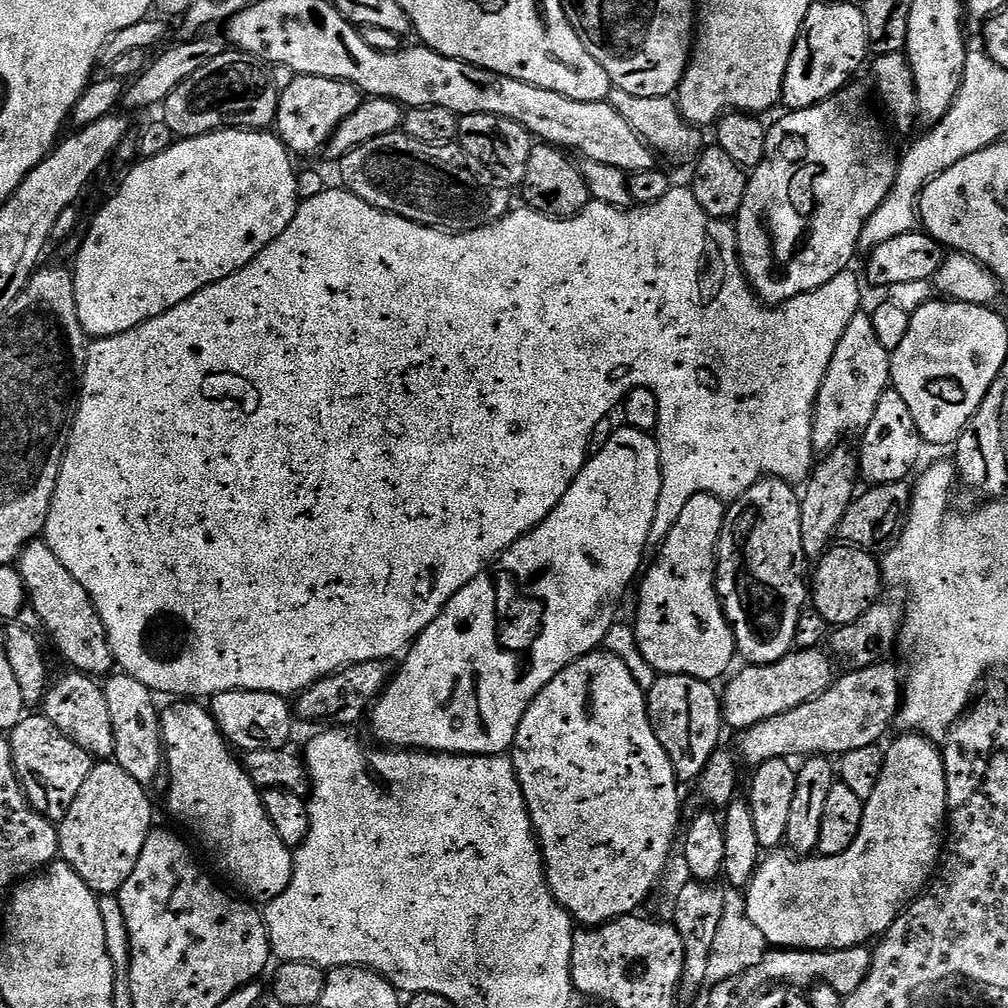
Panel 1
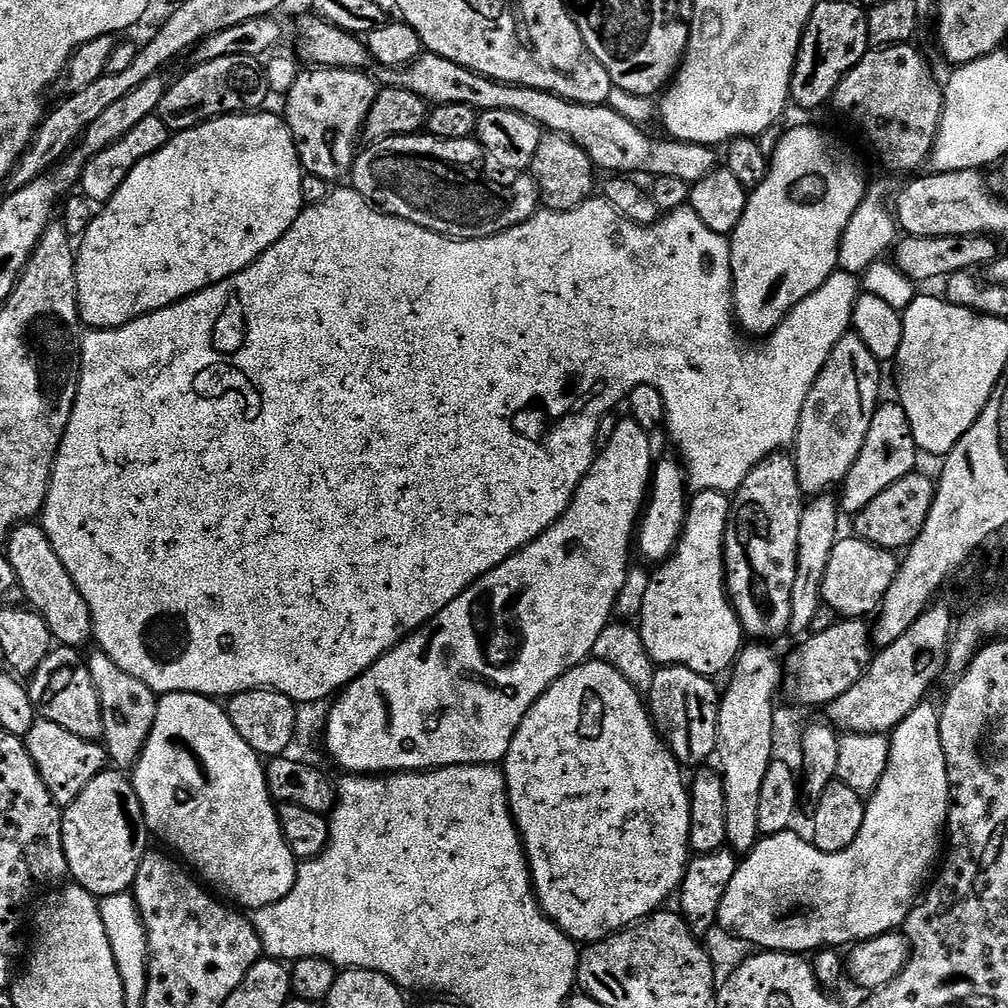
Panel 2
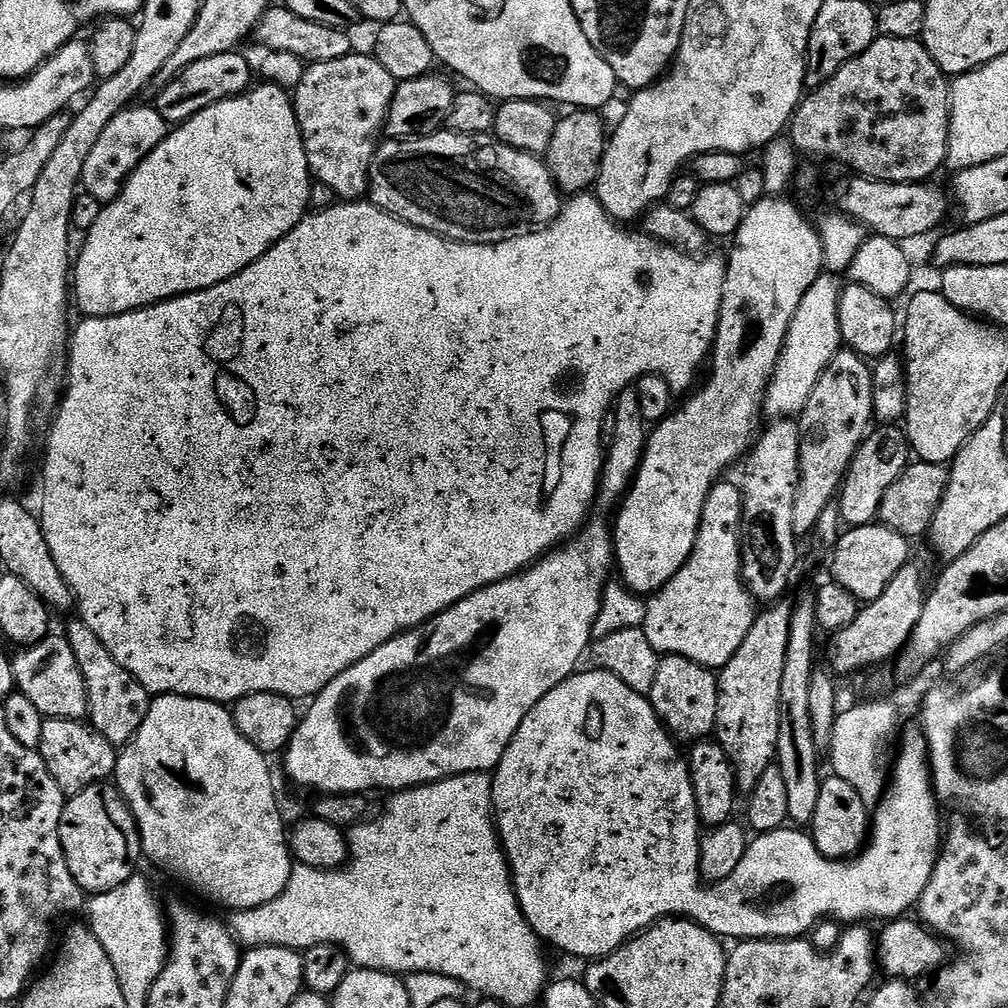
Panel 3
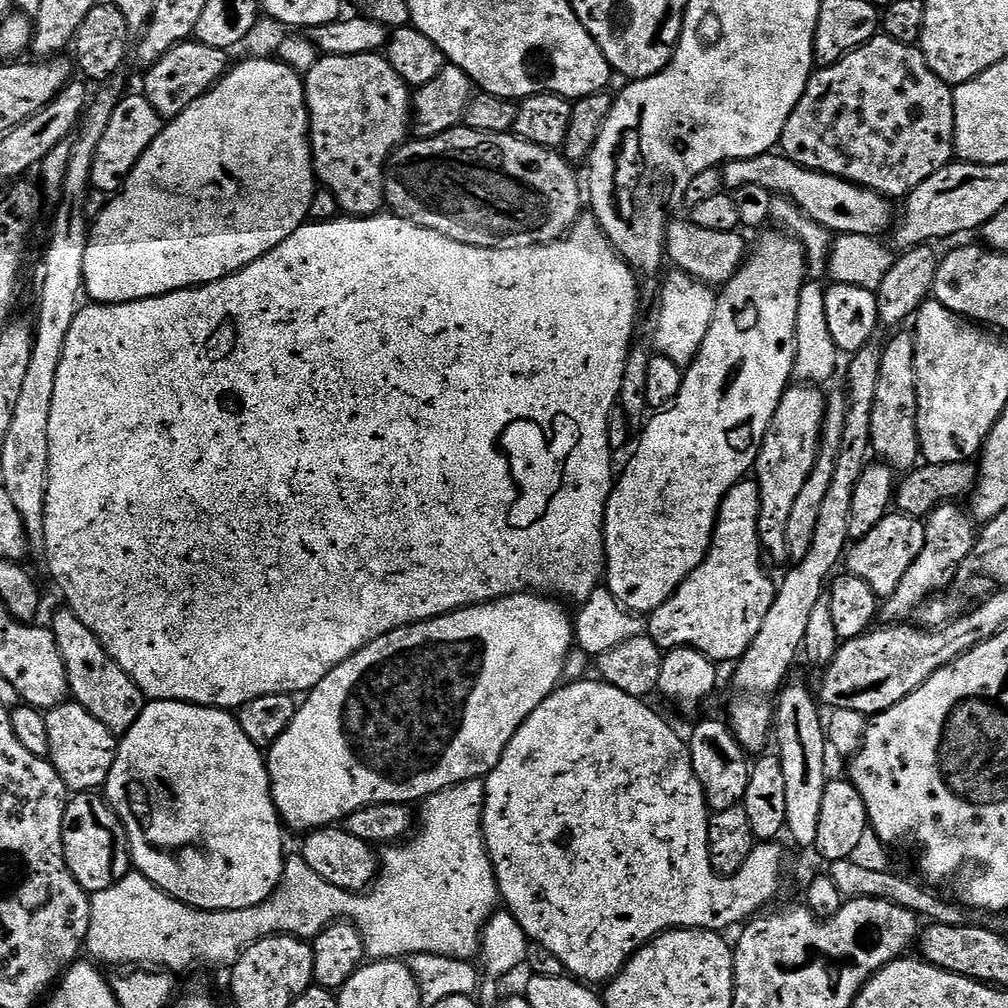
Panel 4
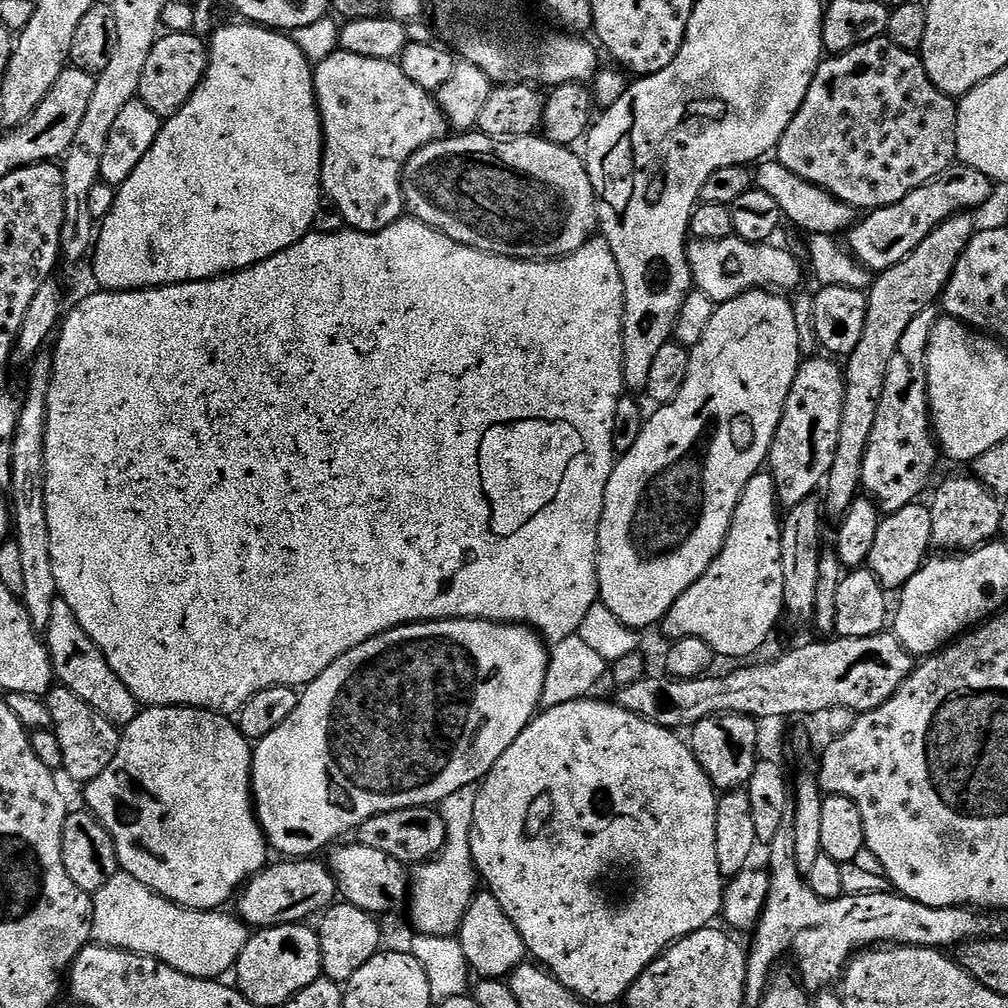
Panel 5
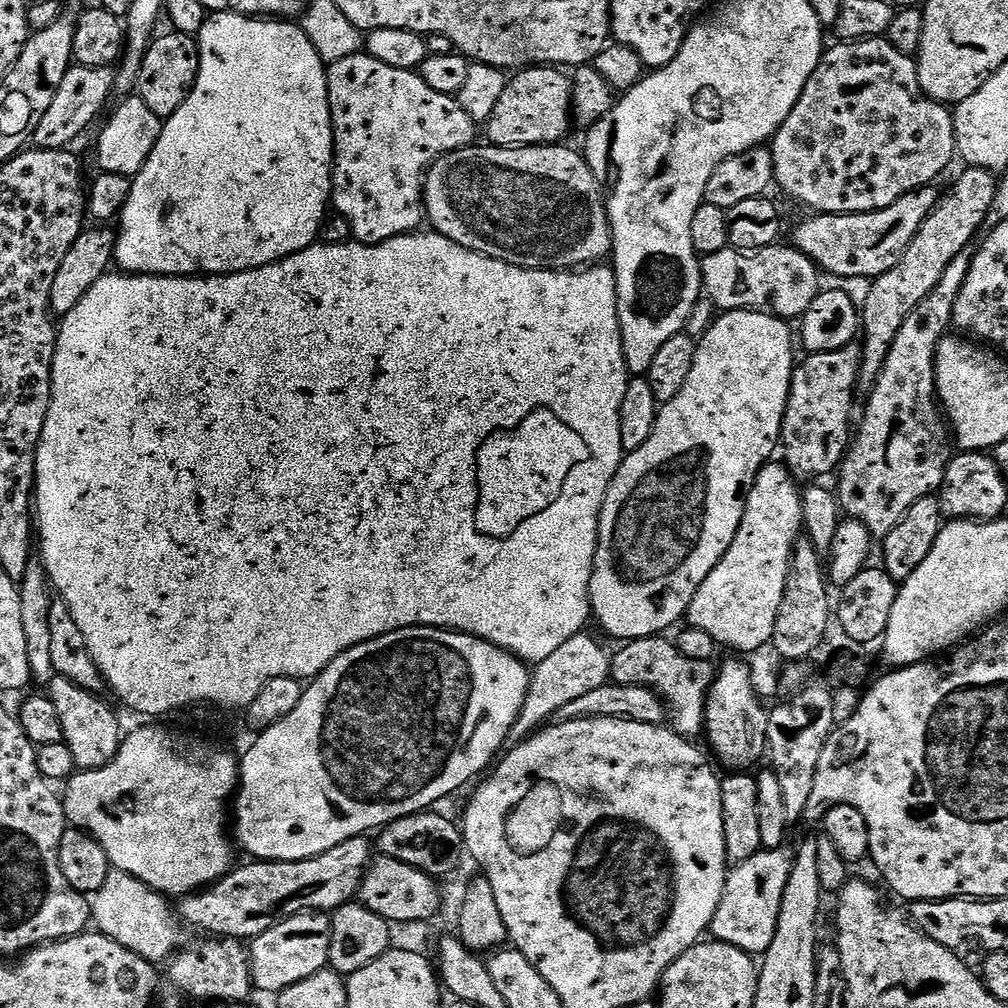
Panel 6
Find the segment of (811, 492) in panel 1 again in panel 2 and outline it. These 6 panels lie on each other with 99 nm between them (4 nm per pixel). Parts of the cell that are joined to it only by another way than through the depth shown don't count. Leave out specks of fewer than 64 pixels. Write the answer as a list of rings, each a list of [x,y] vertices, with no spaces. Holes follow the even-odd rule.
[[[835,495],[811,497],[804,505],[804,512],[798,522],[798,562],[794,574],[794,587],[790,593],[790,622],[788,632],[791,635],[804,638],[812,632],[814,614],[824,604],[822,598],[822,582],[826,578],[826,566],[830,566],[830,554],[834,550],[836,541],[841,535],[840,516],[842,508]]]

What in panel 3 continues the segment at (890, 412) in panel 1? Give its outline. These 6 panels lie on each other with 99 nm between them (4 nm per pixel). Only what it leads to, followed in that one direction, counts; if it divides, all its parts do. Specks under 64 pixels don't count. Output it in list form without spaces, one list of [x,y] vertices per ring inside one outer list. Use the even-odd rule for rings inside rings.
[[[880,426],[869,431],[854,454],[852,465],[848,467],[848,473],[845,474],[838,493],[840,518],[848,528],[866,526],[879,517],[882,494],[886,494],[886,490],[894,486],[894,482],[908,467],[910,463],[908,437],[898,429],[896,426]]]

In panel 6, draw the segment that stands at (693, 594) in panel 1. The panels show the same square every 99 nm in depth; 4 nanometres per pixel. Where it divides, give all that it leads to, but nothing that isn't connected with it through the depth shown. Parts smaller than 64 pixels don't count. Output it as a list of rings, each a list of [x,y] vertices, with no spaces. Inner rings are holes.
[[[769,462],[758,474],[746,498],[742,526],[730,542],[730,550],[710,570],[706,582],[698,586],[698,594],[688,607],[687,623],[706,630],[721,648],[733,648],[733,653],[745,654],[772,642],[774,622],[778,622],[778,606],[786,590],[792,547],[802,535],[802,492],[798,481],[783,462]]]

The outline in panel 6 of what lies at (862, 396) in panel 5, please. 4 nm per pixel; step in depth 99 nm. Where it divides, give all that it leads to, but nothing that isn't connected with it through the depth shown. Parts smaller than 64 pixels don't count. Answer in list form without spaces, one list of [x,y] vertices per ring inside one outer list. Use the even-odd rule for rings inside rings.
[[[965,167],[963,171],[953,182],[952,192],[945,191],[926,222],[922,222],[910,246],[906,246],[906,254],[902,254],[898,266],[890,266],[886,274],[875,277],[869,283],[872,285],[864,296],[864,304],[862,300],[862,347],[860,375],[856,378],[857,393],[872,393],[886,366],[890,346],[894,346],[894,338],[898,338],[898,330],[902,330],[902,322],[906,322],[906,318],[914,314],[914,306],[918,306],[918,302],[922,302],[926,294],[934,290],[934,286],[938,286],[946,266],[950,266],[958,254],[972,246],[972,239],[974,242],[981,235],[986,218],[994,206],[998,176],[985,168]]]

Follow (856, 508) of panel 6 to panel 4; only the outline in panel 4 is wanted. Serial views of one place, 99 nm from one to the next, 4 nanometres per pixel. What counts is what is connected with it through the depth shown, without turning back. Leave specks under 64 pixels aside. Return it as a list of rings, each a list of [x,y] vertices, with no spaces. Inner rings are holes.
[[[897,331],[893,335],[897,336],[888,345],[886,343],[883,345],[882,370],[878,374],[878,394],[874,402],[874,414],[870,418],[875,455],[900,474],[911,472],[921,459],[920,439],[916,425],[918,418],[916,367],[914,366],[916,337],[911,331],[904,331]]]

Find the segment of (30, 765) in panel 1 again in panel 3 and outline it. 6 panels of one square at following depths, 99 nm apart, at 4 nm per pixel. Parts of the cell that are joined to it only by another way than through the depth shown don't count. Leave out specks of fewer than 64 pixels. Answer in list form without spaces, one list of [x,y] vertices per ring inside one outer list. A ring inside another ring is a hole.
[[[45,719],[38,751],[54,782],[58,782],[68,798],[77,796],[92,784],[107,781],[116,771],[117,745],[102,738],[102,734],[98,734],[98,730],[84,720]]]

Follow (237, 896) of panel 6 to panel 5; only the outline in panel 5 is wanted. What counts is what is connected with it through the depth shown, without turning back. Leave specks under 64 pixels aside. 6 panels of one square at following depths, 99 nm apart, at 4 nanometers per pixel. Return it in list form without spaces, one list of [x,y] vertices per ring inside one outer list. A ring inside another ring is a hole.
[[[284,858],[279,861],[281,864],[269,863],[240,889],[235,901],[240,919],[252,930],[277,928],[307,921],[307,916],[315,917],[325,908],[331,908],[338,900],[336,879],[327,863],[318,861],[316,858]]]

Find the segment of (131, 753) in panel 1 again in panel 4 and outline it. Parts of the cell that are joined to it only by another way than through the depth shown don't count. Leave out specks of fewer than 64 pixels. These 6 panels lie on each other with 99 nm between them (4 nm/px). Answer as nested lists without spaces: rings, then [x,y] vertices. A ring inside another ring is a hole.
[[[60,606],[60,609],[52,616],[50,627],[54,634],[54,642],[58,642],[58,650],[62,654],[62,662],[66,666],[68,675],[68,690],[71,699],[82,705],[102,726],[110,731],[123,734],[138,722],[146,703],[144,691],[127,676],[110,658],[110,654],[98,642],[98,638],[67,606]]]

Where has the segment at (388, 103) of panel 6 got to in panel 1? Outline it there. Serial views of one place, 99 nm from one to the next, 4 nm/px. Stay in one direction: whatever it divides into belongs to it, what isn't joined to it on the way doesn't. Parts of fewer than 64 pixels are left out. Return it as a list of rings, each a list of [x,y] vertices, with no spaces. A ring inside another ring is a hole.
[[[297,75],[294,82],[290,82],[290,86],[280,93],[275,131],[280,141],[288,147],[289,153],[297,157],[308,156],[311,152],[319,153],[334,130],[338,130],[338,126],[342,126],[342,122],[350,118],[354,110],[358,110],[361,99],[360,89],[345,80]]]

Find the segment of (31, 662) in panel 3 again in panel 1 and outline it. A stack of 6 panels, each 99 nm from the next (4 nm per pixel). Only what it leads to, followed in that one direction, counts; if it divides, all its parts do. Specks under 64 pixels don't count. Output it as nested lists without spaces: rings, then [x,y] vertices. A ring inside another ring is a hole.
[[[68,670],[61,680],[53,679],[44,696],[42,715],[93,758],[115,757],[114,722],[110,722],[110,706],[106,706],[103,687],[87,672]]]

